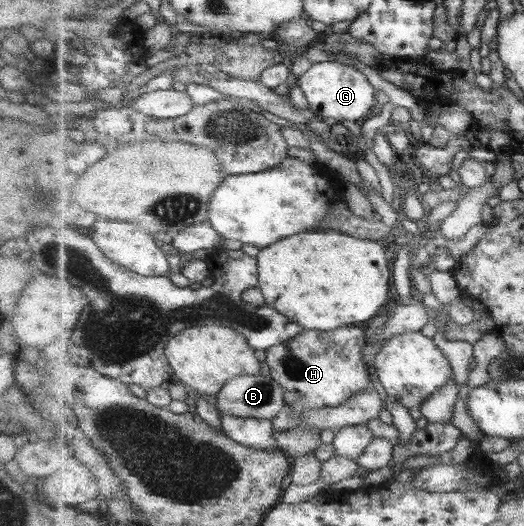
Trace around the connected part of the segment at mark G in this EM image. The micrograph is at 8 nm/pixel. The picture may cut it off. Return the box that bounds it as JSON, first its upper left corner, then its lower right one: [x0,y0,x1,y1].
[297,59,378,123]

